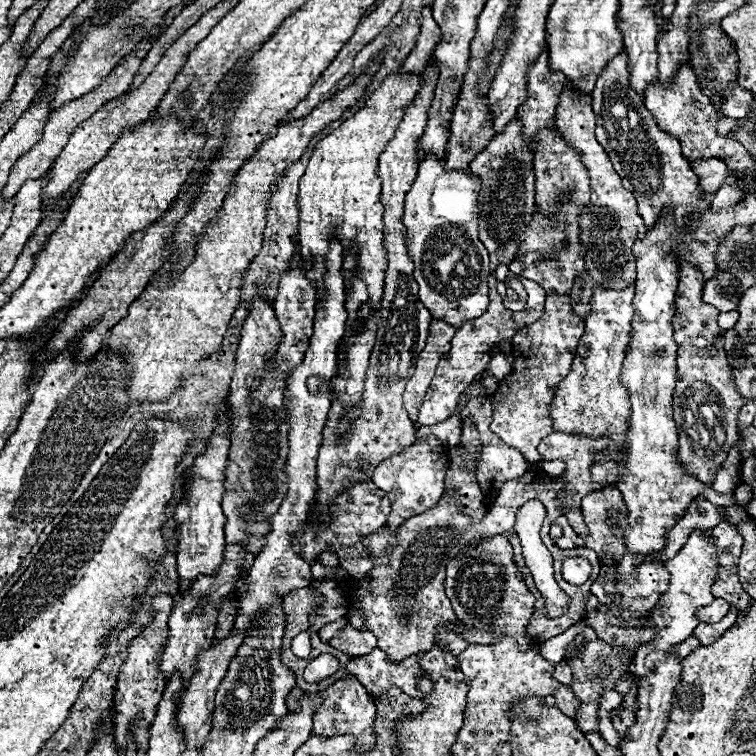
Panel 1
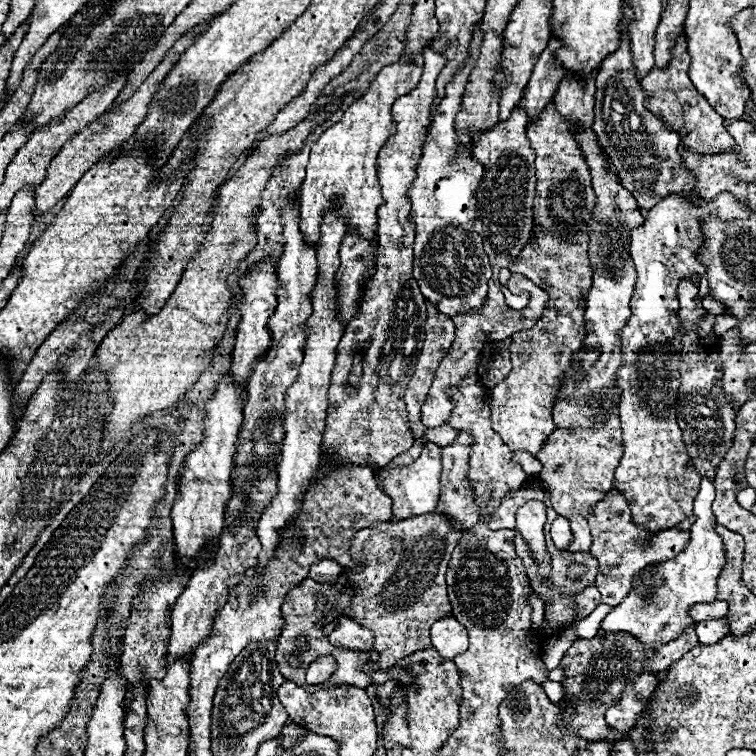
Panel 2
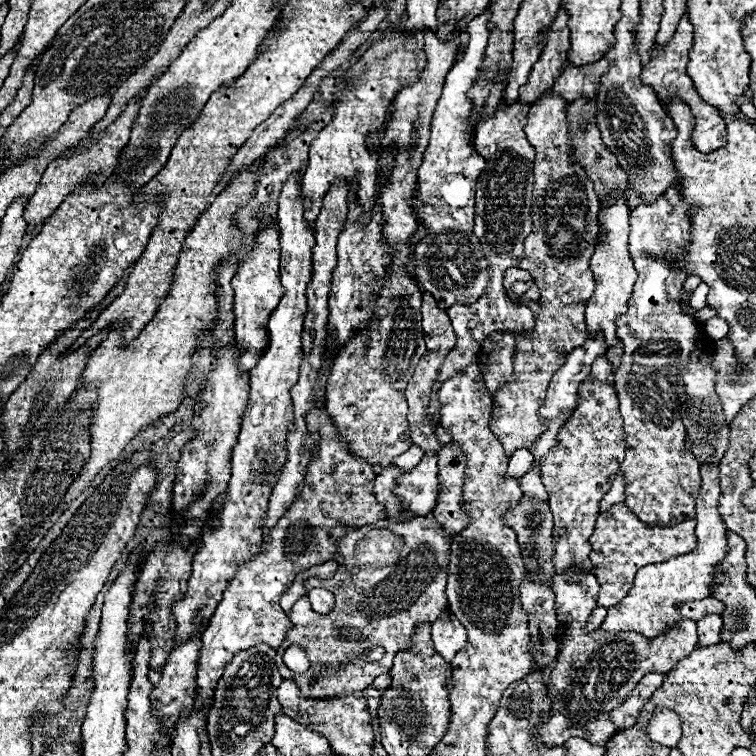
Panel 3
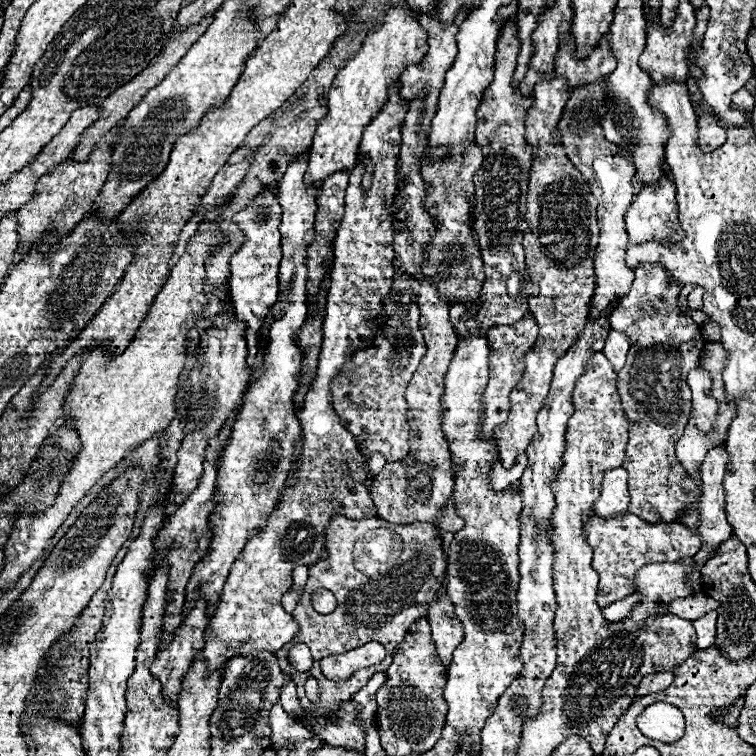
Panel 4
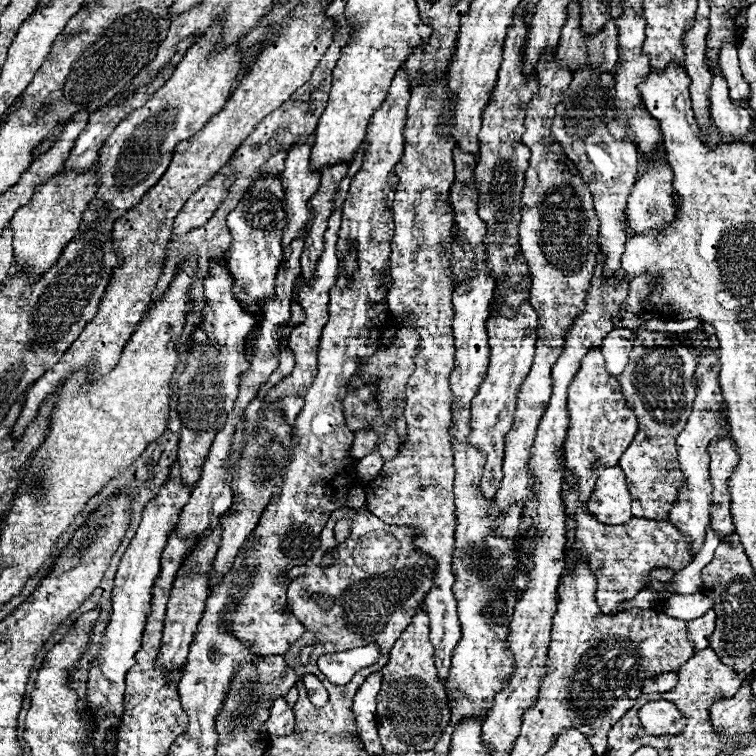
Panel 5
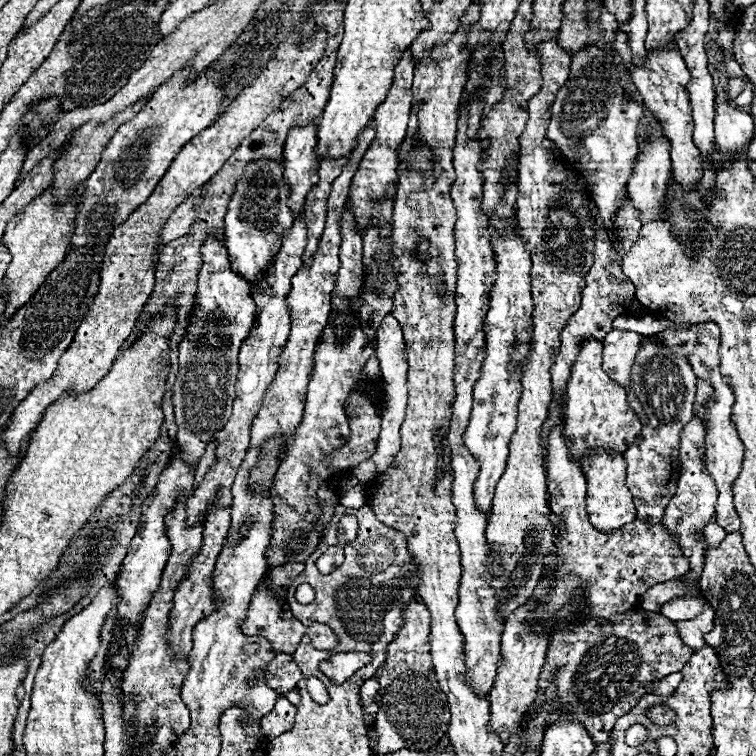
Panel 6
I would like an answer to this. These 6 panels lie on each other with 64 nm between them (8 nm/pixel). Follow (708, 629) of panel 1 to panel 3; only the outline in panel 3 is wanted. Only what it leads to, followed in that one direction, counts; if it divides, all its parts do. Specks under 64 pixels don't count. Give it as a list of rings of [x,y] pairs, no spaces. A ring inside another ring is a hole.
[[[708,616],[696,622],[698,626],[698,644],[700,646],[714,646],[720,642],[722,632],[722,618],[720,616]]]

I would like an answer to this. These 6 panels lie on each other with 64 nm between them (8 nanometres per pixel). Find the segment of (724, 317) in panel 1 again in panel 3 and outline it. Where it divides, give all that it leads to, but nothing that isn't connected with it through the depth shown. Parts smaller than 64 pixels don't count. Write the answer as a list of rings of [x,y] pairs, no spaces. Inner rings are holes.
[[[718,316],[710,318],[710,320],[706,322],[706,334],[708,334],[712,340],[724,338],[724,336],[728,334],[728,322],[722,320],[722,318],[718,318]]]

